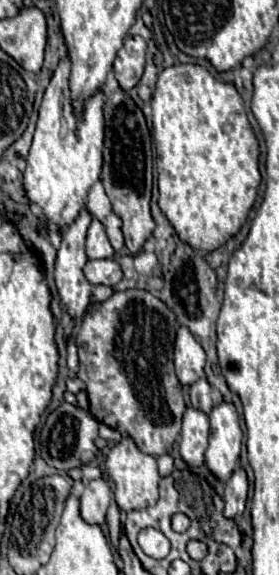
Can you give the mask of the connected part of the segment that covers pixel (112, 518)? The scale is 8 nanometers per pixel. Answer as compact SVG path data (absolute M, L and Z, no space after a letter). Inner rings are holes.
M111 501L109 511L107 511L107 527L109 527L111 545L119 551L119 509L117 509L115 501Z

